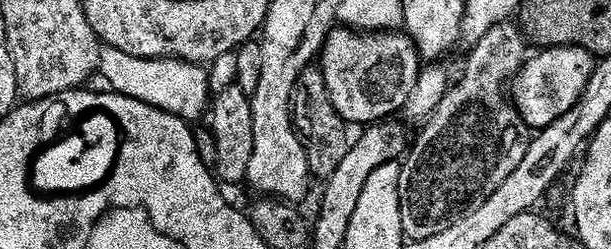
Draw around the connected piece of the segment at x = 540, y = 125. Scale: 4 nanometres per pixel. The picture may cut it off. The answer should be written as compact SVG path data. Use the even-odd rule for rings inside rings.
M546 48L535 54L533 60L531 57L515 73L510 84L510 99L521 121L533 130L541 130L575 105L593 72L594 58L581 48Z

